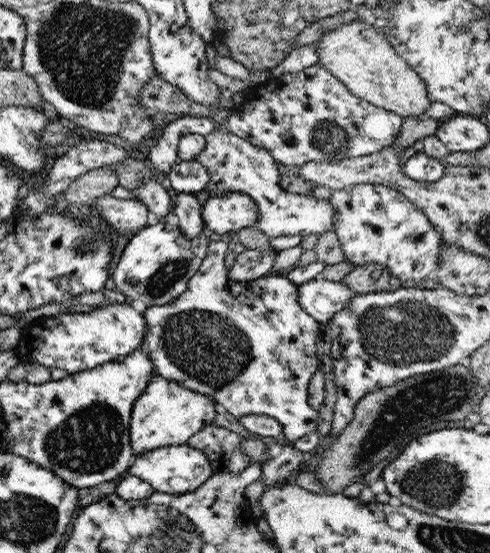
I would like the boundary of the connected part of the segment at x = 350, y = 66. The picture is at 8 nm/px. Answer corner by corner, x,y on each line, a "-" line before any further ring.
349,22
324,32
315,42
319,64
333,74
358,98
373,106
406,117
417,118
430,108
425,82
421,76
390,46
382,32
364,22

